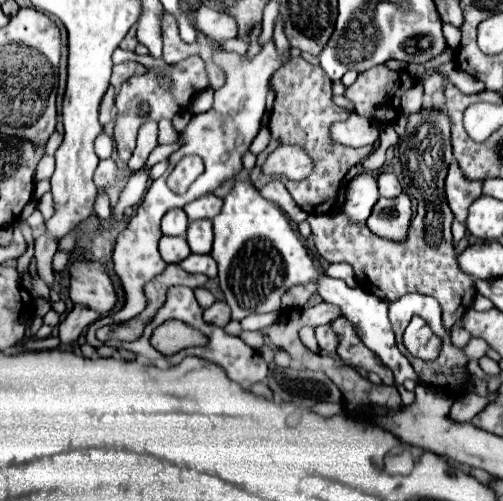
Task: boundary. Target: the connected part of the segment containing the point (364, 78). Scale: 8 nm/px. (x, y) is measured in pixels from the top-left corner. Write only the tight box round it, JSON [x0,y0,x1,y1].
[344,66,400,122]

